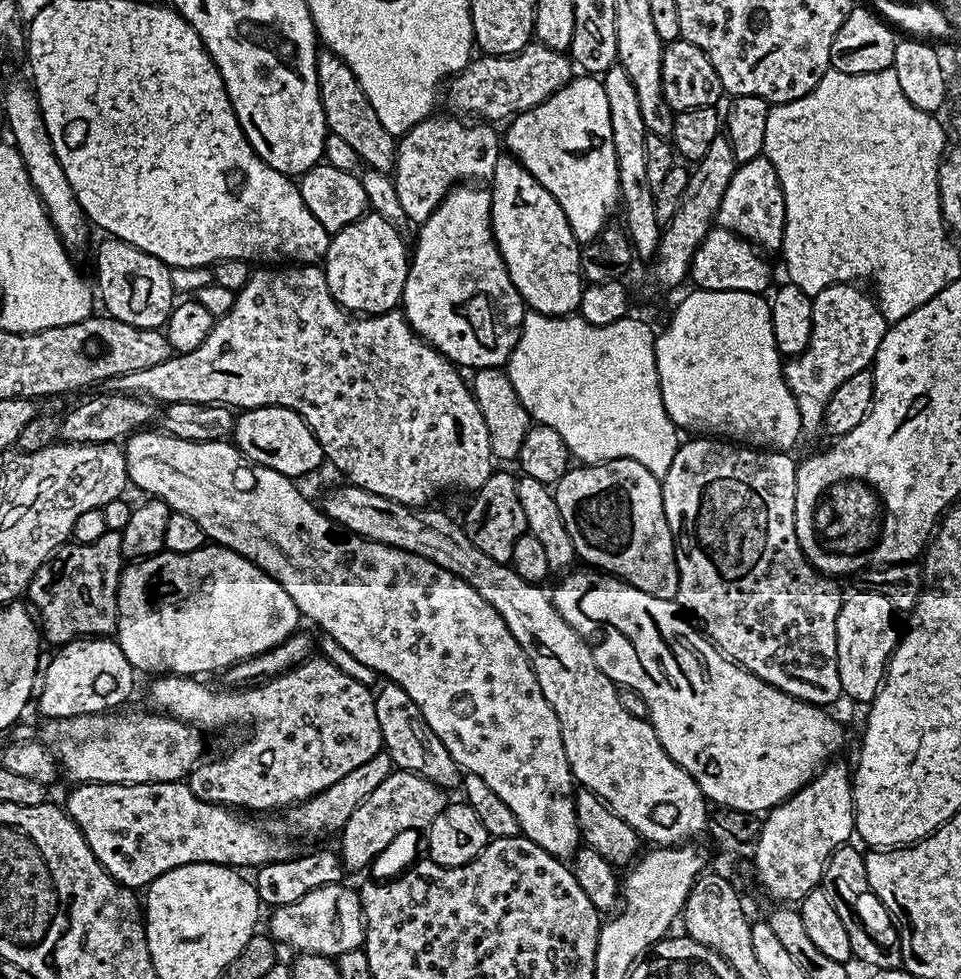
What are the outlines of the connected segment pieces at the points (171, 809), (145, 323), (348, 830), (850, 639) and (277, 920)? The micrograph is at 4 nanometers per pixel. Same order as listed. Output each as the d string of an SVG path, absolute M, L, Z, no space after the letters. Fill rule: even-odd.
M154 782L153 784L78 784L71 790L73 792L68 796L66 811L71 820L78 826L78 830L82 830L82 834L86 838L90 850L94 850L94 858L98 858L98 862L101 866L106 869L118 883L133 890L147 889L148 885L151 884L153 880L158 879L162 874L166 874L178 866L186 866L187 864L226 864L228 867L237 870L248 870L244 868L255 870L270 862L289 859L294 852L294 849L292 849L286 841L279 840L274 833L267 832L264 828L259 828L252 820L243 820L242 817L235 816L235 814L240 814L229 810L225 805L211 804L205 800L199 800L199 798L190 791L187 783L184 782Z
M104 238L96 248L96 280L94 288L98 300L104 303L103 311L118 322L126 322L135 328L163 329L174 307L174 293L170 274L172 269L158 258L138 250L138 246L126 244L115 238Z
M393 770L386 778L386 782L379 784L371 792L370 798L366 798L366 802L362 802L362 806L358 806L358 810L354 810L354 814L350 814L346 826L339 833L338 855L344 861L345 869L366 867L375 856L382 855L403 832L412 832L415 828L427 829L432 820L438 818L438 814L442 814L442 810L446 807L444 796L446 796L445 789L439 788L434 782L430 782L413 772Z
M859 590L843 597L838 610L836 623L836 641L838 642L838 678L842 682L842 693L861 706L872 703L878 690L884 684L884 671L888 660L896 649L898 628L896 632L897 613L882 598L882 594Z
M341 882L310 890L298 902L281 908L272 908L267 931L277 945L289 944L297 953L309 952L315 956L335 958L346 950L361 947L364 942L364 911L360 908L360 893Z

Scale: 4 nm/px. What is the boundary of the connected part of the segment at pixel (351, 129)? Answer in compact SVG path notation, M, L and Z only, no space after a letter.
M327 50L317 51L316 73L318 74L318 94L326 114L329 132L338 134L349 146L360 155L360 164L379 172L391 173L396 167L397 137L382 126L366 90L358 82L354 70L338 54Z

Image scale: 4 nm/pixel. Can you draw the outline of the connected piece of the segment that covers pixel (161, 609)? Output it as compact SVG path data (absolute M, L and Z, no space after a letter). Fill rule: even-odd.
M205 543L203 548L194 550L190 554L174 554L167 550L159 552L157 556L150 556L146 560L137 560L129 563L120 574L120 589L116 595L116 631L115 639L120 645L122 654L132 663L133 668L141 673L152 672L151 674L175 674L177 676L199 677L200 672L216 672L227 670L233 664L249 660L251 656L262 654L274 646L278 646L285 638L297 631L302 617L298 606L294 606L294 598L282 590L282 586L274 578L270 578L254 562L250 562L242 554L238 554L229 548L221 548L218 544Z

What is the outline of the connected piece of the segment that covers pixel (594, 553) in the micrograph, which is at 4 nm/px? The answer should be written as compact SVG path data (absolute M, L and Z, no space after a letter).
M606 460L599 464L569 467L567 474L554 485L554 495L558 510L562 510L562 522L566 522L566 530L570 530L576 555L588 563L585 565L611 574L654 598L677 599L676 541L666 522L661 477L650 474L650 470L636 460Z

